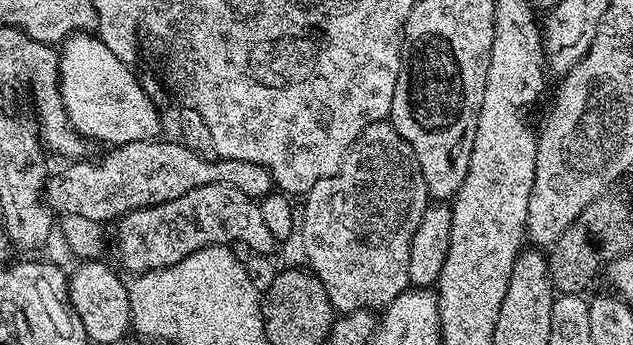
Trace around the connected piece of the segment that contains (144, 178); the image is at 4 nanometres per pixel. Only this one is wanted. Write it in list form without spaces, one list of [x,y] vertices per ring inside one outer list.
[[[152,139],[149,141],[133,141],[124,145],[108,148],[107,154],[100,161],[92,159],[75,159],[64,173],[48,176],[45,186],[45,201],[56,214],[81,215],[90,221],[106,223],[107,220],[118,219],[124,213],[132,213],[134,209],[144,209],[150,205],[160,205],[173,199],[181,199],[189,191],[206,185],[232,185],[237,187],[245,195],[262,199],[272,192],[273,182],[271,173],[257,163],[245,163],[241,159],[225,159],[219,157],[210,161],[210,156],[194,153],[189,147],[185,147],[178,140],[163,141],[164,139]]]

